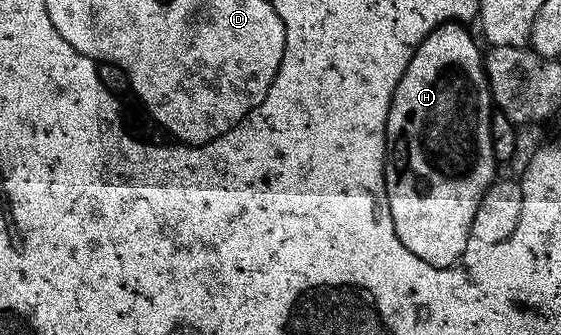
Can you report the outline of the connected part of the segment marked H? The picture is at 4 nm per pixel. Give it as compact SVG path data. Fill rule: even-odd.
M458 22L441 24L412 54L412 62L408 62L408 70L400 78L400 82L394 91L394 97L388 110L388 122L386 123L386 193L388 194L388 206L392 210L392 226L396 226L396 234L416 258L428 262L428 266L437 268L453 268L459 263L464 250L472 242L470 231L472 230L472 218L476 218L476 206L480 206L480 198L488 190L488 186L494 183L496 173L496 161L492 154L492 130L490 129L490 114L492 111L492 97L490 95L490 83L486 81L486 69L484 67L483 49L478 49L476 41L470 37L469 27Z

